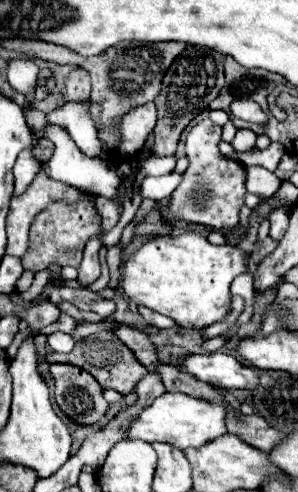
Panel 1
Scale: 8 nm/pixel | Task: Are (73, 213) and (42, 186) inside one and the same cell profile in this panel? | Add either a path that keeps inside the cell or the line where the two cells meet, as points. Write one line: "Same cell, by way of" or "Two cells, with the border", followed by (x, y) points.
Two cells, with the border (28, 246), (30, 226), (36, 219), (36, 216), (44, 211), (44, 208), (58, 200), (65, 201), (68, 204), (75, 204), (83, 197), (84, 192)

